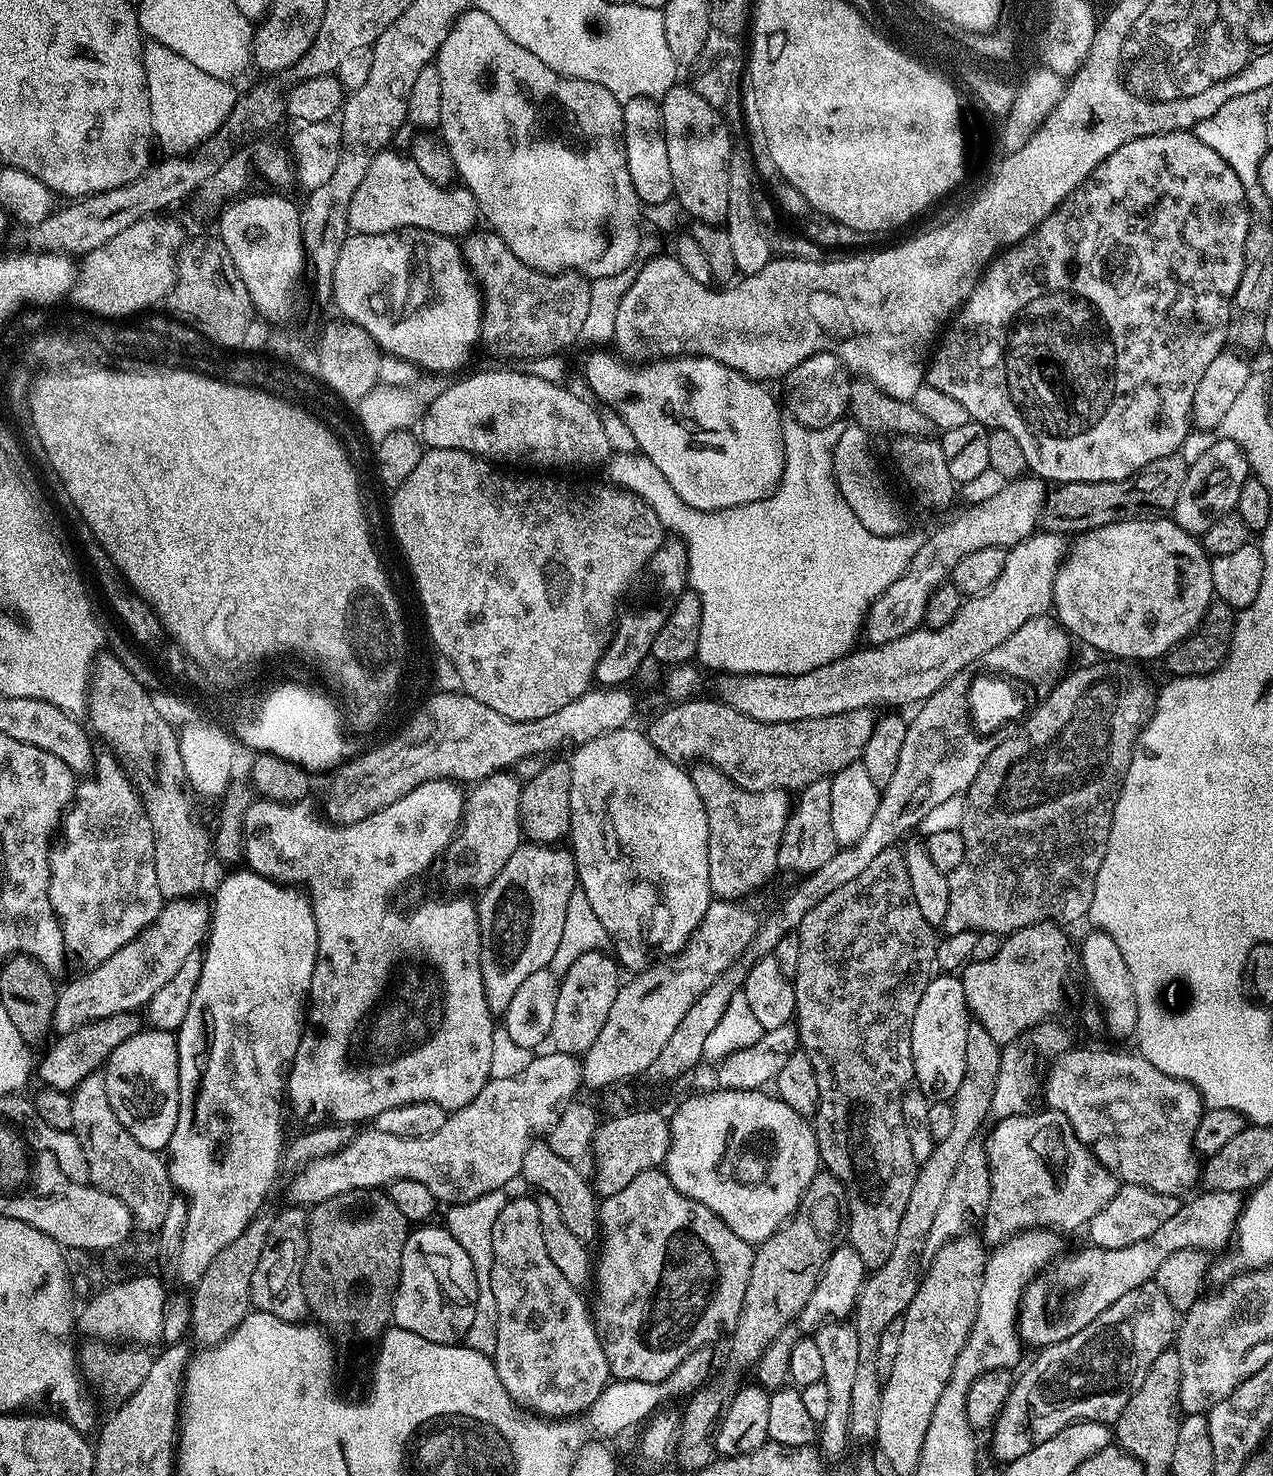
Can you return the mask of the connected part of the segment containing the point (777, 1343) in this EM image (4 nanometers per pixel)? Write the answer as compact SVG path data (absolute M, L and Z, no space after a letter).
M851 1246L840 1247L833 1247L831 1254L828 1255L828 1260L824 1263L824 1269L820 1272L818 1282L794 1323L785 1326L782 1332L772 1340L772 1344L762 1353L760 1361L755 1364L754 1373L756 1372L757 1376L755 1379L764 1389L775 1390L785 1387L788 1380L790 1350L798 1339L796 1328L800 1334L812 1334L826 1323L840 1322L853 1315L856 1300L860 1296L860 1288L866 1279L866 1269L862 1258L858 1258L858 1254Z

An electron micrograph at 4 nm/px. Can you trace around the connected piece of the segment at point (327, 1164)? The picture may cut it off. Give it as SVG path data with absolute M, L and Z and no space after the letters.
M549 1051L549 1056L533 1055L532 1061L526 1070L522 1070L520 1074L515 1074L512 1078L498 1078L497 1080L489 1079L486 1086L482 1086L482 1091L478 1093L478 1098L474 1098L474 1102L466 1102L466 1106L462 1106L457 1112L449 1112L446 1122L442 1122L441 1128L430 1134L426 1138L397 1138L395 1134L382 1134L382 1130L378 1130L375 1126L365 1127L365 1132L357 1131L353 1135L352 1141L342 1150L338 1150L334 1154L330 1154L326 1158L318 1158L317 1160L309 1160L303 1165L302 1170L295 1173L296 1176L288 1184L288 1196L293 1205L296 1206L315 1206L326 1202L326 1198L334 1198L334 1194L346 1194L350 1190L366 1190L367 1188L383 1189L389 1184L393 1184L396 1180L413 1180L414 1182L422 1182L422 1186L426 1186L426 1190L430 1190L430 1194L434 1194L437 1202L444 1206L453 1204L461 1204L462 1202L470 1202L474 1198L482 1198L482 1194L490 1194L490 1190L498 1190L499 1188L507 1189L508 1183L512 1179L521 1175L523 1158L526 1150L537 1138L543 1137L554 1126L554 1122L558 1122L558 1118L562 1114L562 1110L567 1104L573 1103L576 1091L581 1091L582 1081L580 1078L580 1060L577 1057L558 1052Z

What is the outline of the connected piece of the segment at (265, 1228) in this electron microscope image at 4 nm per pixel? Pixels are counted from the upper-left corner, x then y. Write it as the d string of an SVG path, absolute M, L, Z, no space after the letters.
M257 1215L256 1219L242 1230L242 1234L233 1236L228 1245L218 1254L214 1254L214 1262L199 1273L196 1289L190 1295L192 1323L190 1336L200 1346L220 1344L236 1327L244 1321L250 1311L250 1278L254 1278L254 1266L258 1266L258 1258L270 1234L272 1216Z

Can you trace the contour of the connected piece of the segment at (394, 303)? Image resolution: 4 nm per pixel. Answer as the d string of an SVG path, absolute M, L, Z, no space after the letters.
M405 230L403 232L387 232L386 234L362 234L361 236L357 236L355 234L349 235L347 240L341 246L341 253L338 254L338 262L337 266L334 267L334 276L333 276L333 290L332 290L332 297L331 299L334 301L334 305L336 304L336 308L341 317L343 319L348 320L352 324L357 324L359 328L362 330L366 330L366 334L370 336L373 342L380 348L381 353L387 354L389 357L394 358L397 356L400 360L405 360L408 363L408 366L415 366L417 369L421 369L426 373L433 373L433 374L445 374L444 372L456 372L459 373L461 370L459 368L464 368L467 366L468 363L472 360L472 351L475 350L476 344L477 348L478 345L481 343L480 338L480 323L482 322L482 318L484 317L484 298L482 295L482 289L479 284L476 283L473 275L468 270L468 263L464 260L464 253L462 251L461 245L457 243L455 239L451 236L439 236L438 234L434 234L433 232L418 232L415 230Z

